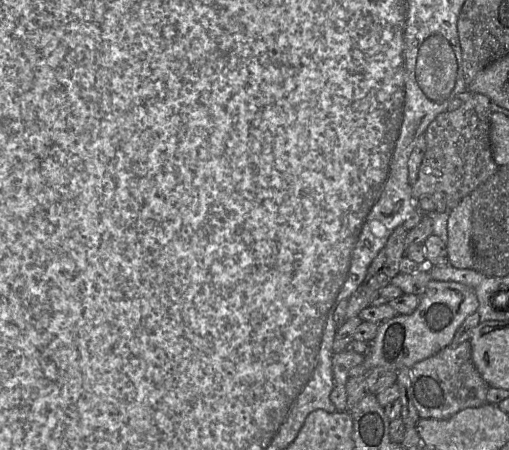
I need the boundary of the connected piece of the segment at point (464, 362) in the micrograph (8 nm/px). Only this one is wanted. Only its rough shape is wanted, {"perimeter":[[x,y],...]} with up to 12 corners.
{"perimeter":[[470,341],[411,367],[420,418],[487,403]]}

